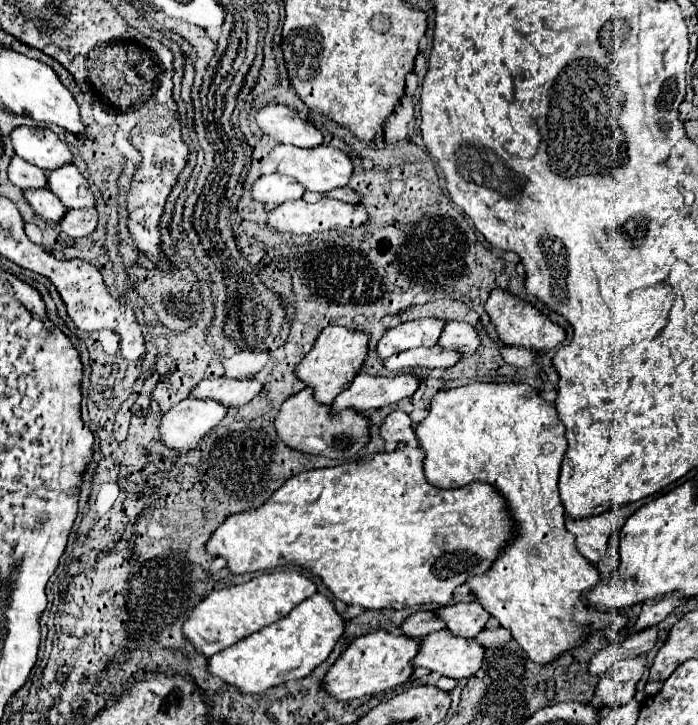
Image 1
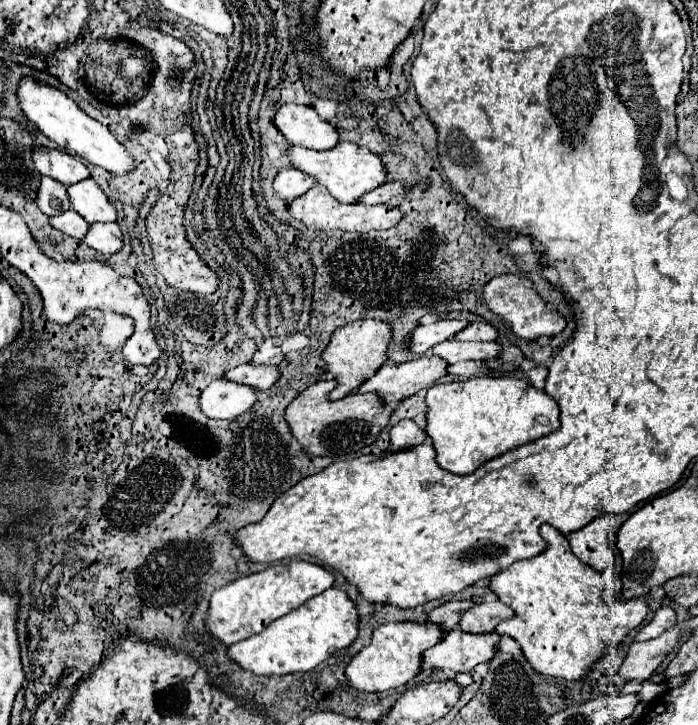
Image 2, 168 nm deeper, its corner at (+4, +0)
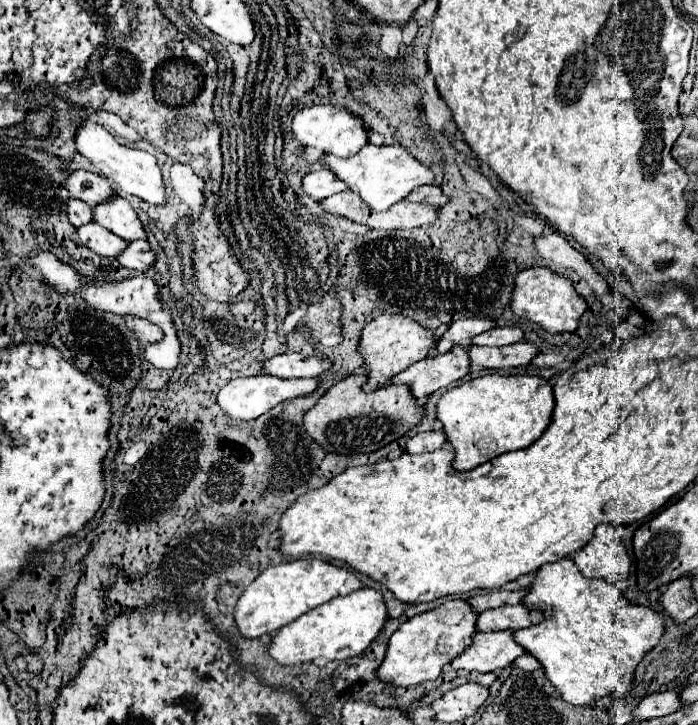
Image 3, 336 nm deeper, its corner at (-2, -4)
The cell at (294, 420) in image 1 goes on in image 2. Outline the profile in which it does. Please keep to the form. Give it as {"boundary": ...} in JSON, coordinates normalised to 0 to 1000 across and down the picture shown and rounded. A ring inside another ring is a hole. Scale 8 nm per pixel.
{"boundary":[[[480,521],[457,524],[440,538],[434,538],[426,552],[420,552],[408,568],[420,601],[434,612],[448,629],[491,629],[517,621],[540,607],[546,593],[557,585],[560,571],[540,546],[529,543],[500,543],[491,552],[471,552],[471,541],[483,532]]]}

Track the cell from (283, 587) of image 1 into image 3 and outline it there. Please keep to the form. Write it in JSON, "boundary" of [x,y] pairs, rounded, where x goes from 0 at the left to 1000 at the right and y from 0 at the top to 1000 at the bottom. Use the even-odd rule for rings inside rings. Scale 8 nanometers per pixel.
{"boundary":[[[431,770],[420,775],[405,775],[377,786],[342,822],[337,833],[337,861],[348,880],[371,880],[385,874],[420,855],[426,855],[440,841],[480,825],[514,814],[514,797],[486,781],[471,778],[460,770]]]}

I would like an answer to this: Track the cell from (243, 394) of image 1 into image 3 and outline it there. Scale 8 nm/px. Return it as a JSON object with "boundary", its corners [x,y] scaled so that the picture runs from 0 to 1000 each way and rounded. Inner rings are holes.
{"boundary":[[[411,486],[411,488],[400,488],[380,497],[374,510],[377,516],[397,519],[397,521],[448,521],[468,513],[471,505],[474,505],[471,497],[457,497],[451,491]]]}

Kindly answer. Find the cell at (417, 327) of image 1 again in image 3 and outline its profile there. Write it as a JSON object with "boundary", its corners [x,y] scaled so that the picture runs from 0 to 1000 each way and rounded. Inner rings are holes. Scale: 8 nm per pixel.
{"boundary":[[[686,439],[649,444],[646,450],[640,450],[640,455],[626,469],[623,483],[629,488],[635,488],[635,486],[643,486],[649,477],[669,477],[669,474],[675,474],[678,463],[683,463],[695,455],[703,455],[706,450],[709,450],[706,441],[686,441]]]}

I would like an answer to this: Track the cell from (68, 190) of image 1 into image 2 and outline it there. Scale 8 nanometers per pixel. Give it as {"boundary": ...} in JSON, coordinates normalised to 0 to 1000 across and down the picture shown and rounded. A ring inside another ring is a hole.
{"boundary":[[[125,246],[113,254],[105,254],[96,259],[105,290],[116,295],[128,309],[136,306],[165,306],[168,292],[150,265],[142,259],[142,254],[133,246]]]}

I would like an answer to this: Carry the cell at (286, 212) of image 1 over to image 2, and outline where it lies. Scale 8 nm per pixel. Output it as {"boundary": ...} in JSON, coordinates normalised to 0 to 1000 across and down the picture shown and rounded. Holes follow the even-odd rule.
{"boundary":[[[460,254],[448,257],[440,268],[428,270],[426,276],[420,276],[414,281],[414,292],[420,295],[420,301],[437,306],[446,317],[500,317],[500,320],[552,317],[552,314],[566,312],[577,301],[577,292],[569,290],[566,284],[560,284],[560,281],[540,281],[540,284],[523,284],[523,281],[500,284],[500,281],[489,281]]]}

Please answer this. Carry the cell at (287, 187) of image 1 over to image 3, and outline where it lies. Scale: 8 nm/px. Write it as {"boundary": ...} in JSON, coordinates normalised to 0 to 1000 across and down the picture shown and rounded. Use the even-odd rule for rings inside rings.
{"boundary":[[[468,232],[446,234],[443,240],[437,240],[431,259],[440,270],[446,270],[451,276],[463,276],[480,265],[497,262],[497,257],[489,248],[483,248],[480,243],[474,243],[474,237],[468,237]]]}

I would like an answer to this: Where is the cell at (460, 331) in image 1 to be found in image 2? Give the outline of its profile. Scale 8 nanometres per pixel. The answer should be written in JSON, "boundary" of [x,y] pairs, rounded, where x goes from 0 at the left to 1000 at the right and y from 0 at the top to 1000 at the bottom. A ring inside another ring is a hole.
{"boundary":[[[675,444],[666,455],[660,455],[655,463],[655,469],[683,469],[683,472],[695,472],[695,469],[712,469],[712,452],[703,450],[701,444]]]}

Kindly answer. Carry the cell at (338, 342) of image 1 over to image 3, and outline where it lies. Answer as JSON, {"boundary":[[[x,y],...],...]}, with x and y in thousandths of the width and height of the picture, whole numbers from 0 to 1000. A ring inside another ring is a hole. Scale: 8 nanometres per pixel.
{"boundary":[[[549,433],[534,439],[520,455],[511,488],[520,494],[520,505],[526,510],[526,527],[520,532],[520,541],[534,541],[546,532],[554,532],[560,519],[577,513],[586,502],[595,502],[606,494],[612,494],[617,477],[623,477],[626,463],[612,458],[606,450],[600,450],[592,441],[583,441],[580,436],[569,433]]]}

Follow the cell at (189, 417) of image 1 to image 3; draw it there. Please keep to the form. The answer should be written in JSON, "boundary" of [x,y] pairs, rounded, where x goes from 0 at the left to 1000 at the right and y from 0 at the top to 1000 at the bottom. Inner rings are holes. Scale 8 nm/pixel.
{"boundary":[[[360,519],[360,521],[337,521],[328,530],[322,530],[311,546],[314,563],[331,577],[331,579],[365,579],[374,571],[385,568],[394,563],[394,557],[423,549],[423,546],[437,546],[454,535],[454,521],[428,521],[428,524],[400,524],[391,519]]]}

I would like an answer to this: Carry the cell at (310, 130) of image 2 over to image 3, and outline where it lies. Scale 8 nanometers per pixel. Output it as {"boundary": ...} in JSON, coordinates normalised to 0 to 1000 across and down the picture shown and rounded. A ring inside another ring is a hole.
{"boundary":[[[477,143],[443,146],[428,152],[420,160],[417,182],[423,193],[428,193],[434,201],[448,201],[463,207],[466,212],[480,212],[486,218],[500,218],[511,212],[520,199],[526,199],[526,179],[520,168],[511,160],[506,160],[500,152],[494,152],[491,146],[477,146]]]}

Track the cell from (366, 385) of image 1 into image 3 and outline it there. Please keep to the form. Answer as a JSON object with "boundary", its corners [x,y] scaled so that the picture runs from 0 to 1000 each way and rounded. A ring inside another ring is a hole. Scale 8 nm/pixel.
{"boundary":[[[646,480],[640,488],[606,494],[589,502],[583,510],[560,521],[560,530],[580,530],[592,549],[609,549],[623,538],[640,535],[643,530],[672,516],[672,497],[666,480]]]}

